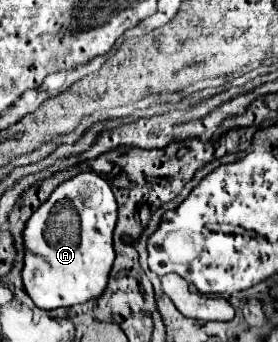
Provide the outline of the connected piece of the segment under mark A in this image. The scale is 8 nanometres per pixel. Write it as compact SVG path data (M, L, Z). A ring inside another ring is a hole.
M93 171L79 173L63 181L51 197L29 217L23 229L23 287L33 303L51 311L57 307L71 307L85 303L103 293L109 277L109 269L115 259L113 229L117 221L117 203L111 187L103 177ZM77 215L79 227L73 233L73 217ZM51 221L53 237L45 235L45 227Z

